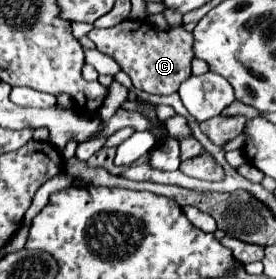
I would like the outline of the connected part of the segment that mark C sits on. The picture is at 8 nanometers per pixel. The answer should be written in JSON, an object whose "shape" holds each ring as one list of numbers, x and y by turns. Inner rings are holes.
{"shape":[[125,19,123,23,109,29,91,29,87,37,95,43,95,47,113,57,121,71,125,71,133,87,153,95,171,95,179,89,179,85,189,77,189,61,193,59,193,35,183,27,171,31,155,31,149,19]]}

